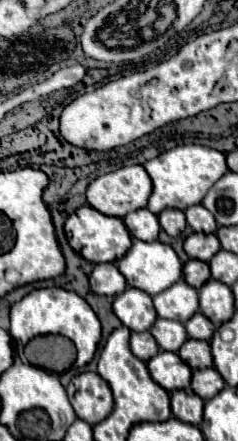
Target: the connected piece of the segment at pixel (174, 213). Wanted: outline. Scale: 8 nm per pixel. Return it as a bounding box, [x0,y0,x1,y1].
[157,210,187,236]

